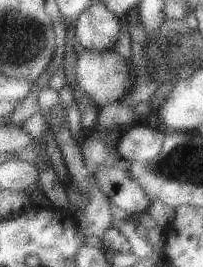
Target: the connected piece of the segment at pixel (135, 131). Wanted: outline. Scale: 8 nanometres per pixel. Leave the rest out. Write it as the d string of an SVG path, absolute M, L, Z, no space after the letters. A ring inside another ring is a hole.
M141 121L124 132L117 149L122 156L122 161L146 162L163 149L165 138L166 133L154 130Z

